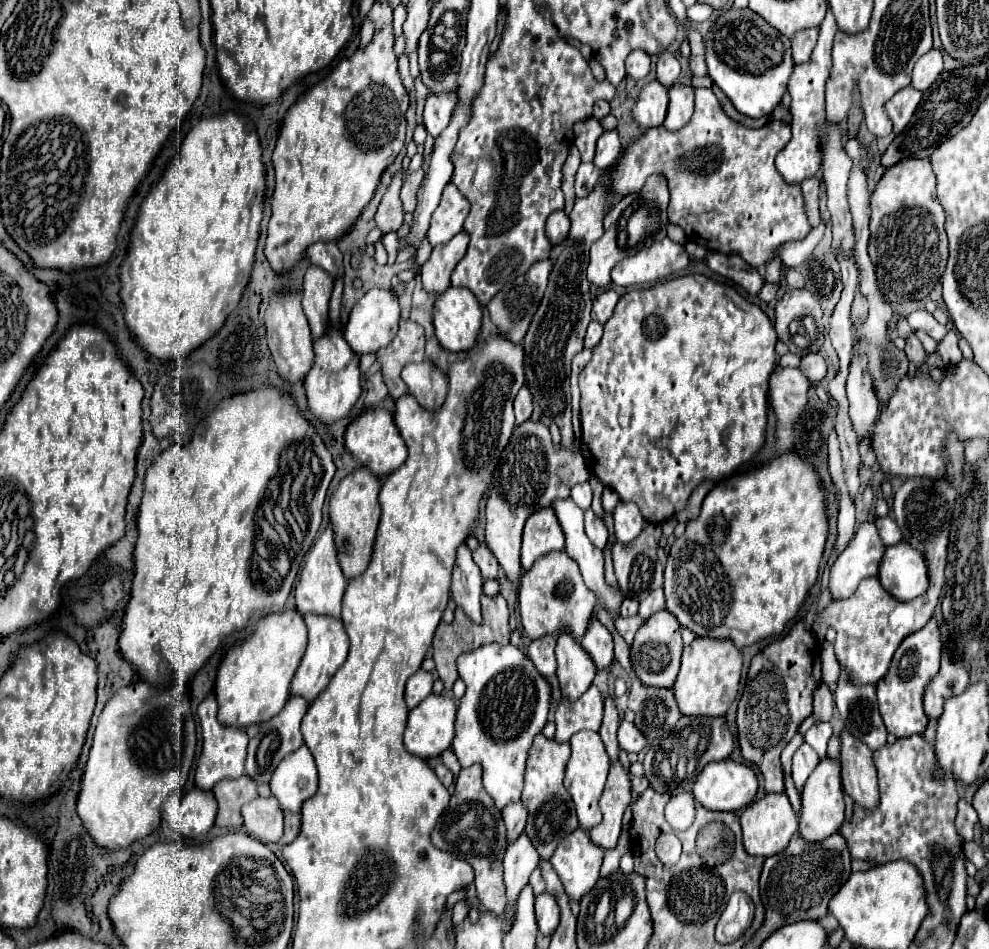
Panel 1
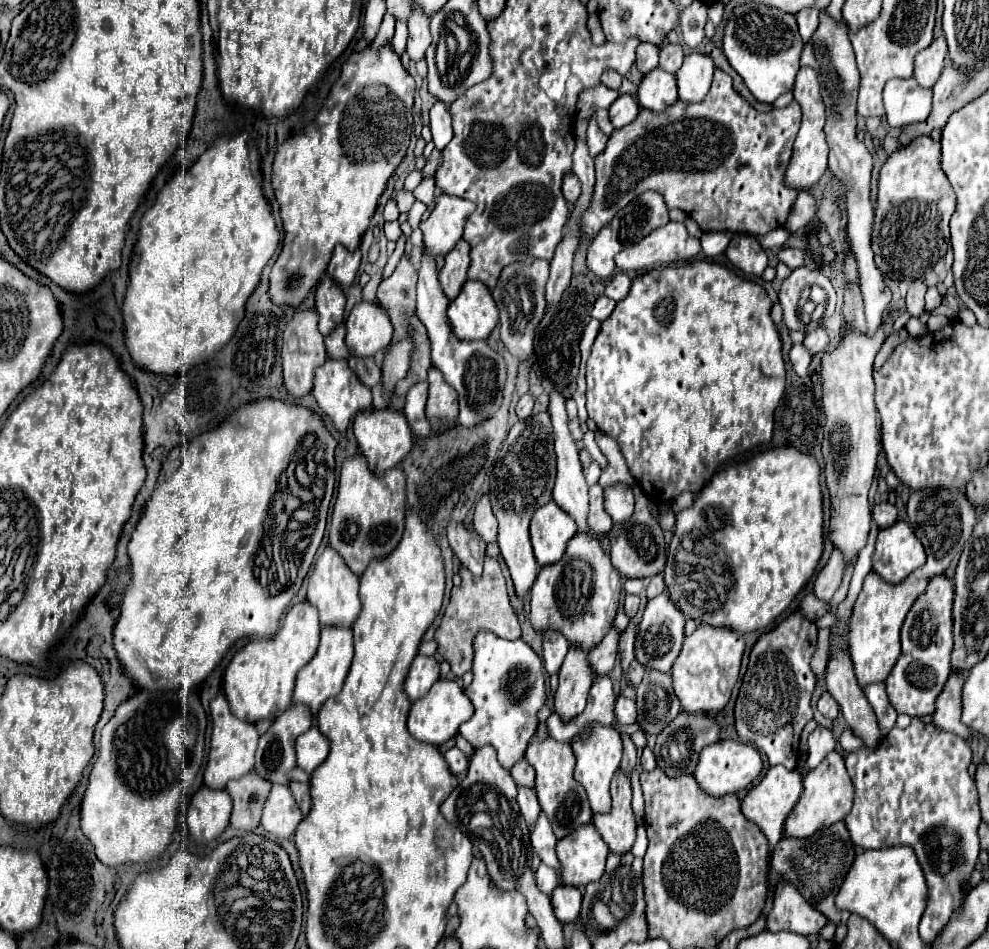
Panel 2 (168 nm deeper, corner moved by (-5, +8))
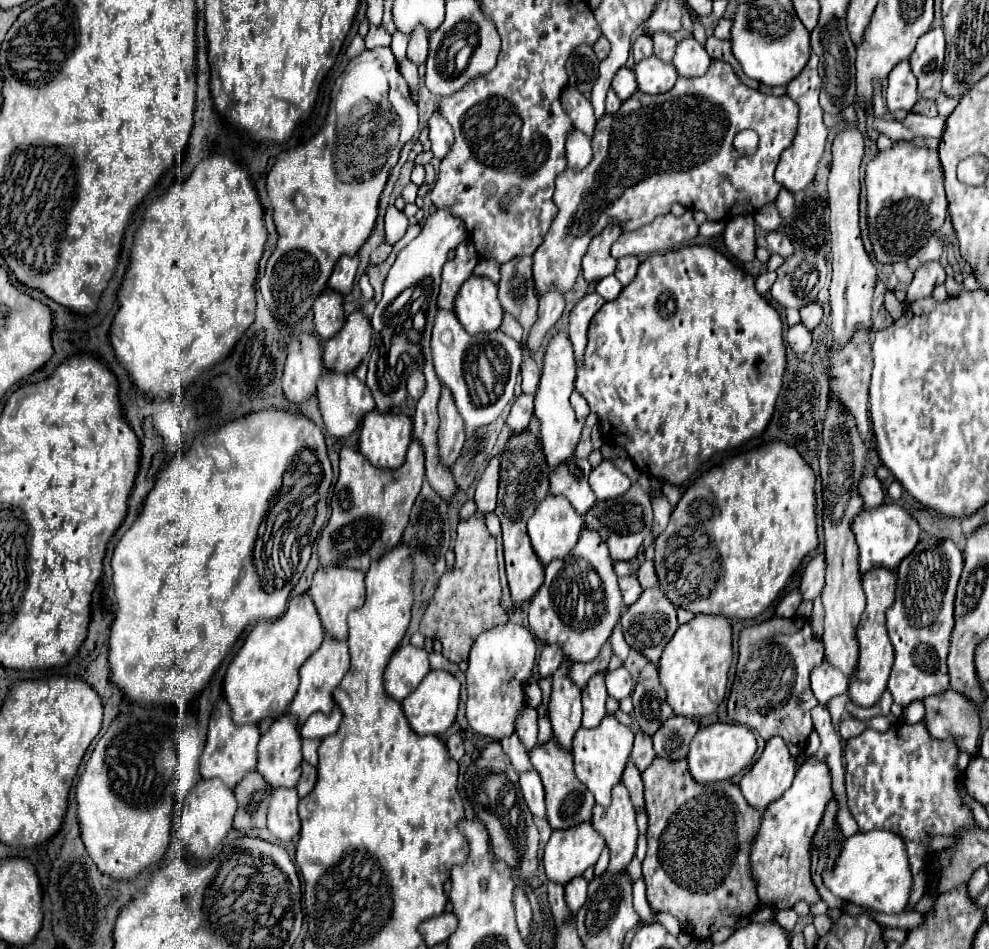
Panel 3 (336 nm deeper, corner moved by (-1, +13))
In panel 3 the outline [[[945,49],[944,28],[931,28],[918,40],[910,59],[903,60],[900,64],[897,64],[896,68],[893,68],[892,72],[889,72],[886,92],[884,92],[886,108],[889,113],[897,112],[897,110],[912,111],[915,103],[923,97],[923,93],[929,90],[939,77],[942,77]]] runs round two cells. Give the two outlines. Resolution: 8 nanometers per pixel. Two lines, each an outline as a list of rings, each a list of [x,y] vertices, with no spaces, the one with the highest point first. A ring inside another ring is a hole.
[[[943,27],[931,28],[918,40],[912,56],[910,56],[910,68],[918,81],[918,91],[923,93],[942,77],[944,69],[944,55],[946,38]]]
[[[910,59],[903,60],[888,74],[884,99],[888,112],[910,110],[922,96],[918,91],[918,81],[910,68]]]

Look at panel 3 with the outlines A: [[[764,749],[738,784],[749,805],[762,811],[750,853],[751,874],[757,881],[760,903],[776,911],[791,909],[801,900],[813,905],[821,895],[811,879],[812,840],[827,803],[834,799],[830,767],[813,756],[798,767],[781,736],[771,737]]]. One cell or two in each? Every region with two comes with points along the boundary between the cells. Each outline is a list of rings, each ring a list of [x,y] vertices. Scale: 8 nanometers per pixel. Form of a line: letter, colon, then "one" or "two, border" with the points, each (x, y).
A: two, border (798, 767), (790, 785), (762, 811)

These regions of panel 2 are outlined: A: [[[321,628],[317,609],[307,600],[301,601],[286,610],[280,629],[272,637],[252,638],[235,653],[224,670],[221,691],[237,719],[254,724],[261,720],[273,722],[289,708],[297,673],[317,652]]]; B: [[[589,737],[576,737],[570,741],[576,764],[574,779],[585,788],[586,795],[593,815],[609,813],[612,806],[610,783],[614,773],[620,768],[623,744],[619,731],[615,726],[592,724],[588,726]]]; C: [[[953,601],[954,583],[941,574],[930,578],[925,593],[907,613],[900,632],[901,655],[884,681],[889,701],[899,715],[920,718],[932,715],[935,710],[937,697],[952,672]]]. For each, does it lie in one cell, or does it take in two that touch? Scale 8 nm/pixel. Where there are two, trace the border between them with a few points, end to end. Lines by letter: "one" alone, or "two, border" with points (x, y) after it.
A: one
B: one
C: one

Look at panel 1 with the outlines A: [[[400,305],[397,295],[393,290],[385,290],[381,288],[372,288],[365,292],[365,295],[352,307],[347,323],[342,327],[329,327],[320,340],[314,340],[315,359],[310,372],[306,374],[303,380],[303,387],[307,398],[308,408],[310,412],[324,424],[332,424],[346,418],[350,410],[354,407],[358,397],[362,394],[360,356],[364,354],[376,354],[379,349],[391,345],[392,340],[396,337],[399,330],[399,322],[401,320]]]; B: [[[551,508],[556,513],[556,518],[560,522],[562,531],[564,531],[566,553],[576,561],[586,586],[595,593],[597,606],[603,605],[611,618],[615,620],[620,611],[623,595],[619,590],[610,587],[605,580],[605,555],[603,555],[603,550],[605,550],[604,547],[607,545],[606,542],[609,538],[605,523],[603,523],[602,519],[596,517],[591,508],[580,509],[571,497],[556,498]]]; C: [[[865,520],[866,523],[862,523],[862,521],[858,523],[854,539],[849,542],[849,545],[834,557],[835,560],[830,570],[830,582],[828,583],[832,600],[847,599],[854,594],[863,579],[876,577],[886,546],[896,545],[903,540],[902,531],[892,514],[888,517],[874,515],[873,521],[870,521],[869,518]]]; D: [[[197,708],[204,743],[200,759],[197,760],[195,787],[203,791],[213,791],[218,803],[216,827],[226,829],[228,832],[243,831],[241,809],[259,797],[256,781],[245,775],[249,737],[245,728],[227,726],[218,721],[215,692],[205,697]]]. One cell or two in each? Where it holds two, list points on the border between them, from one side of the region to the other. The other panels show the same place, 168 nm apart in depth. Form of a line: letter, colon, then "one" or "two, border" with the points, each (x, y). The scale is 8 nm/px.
A: two, border (342, 327), (343, 338), (360, 355)
B: two, border (585, 510), (585, 534), (592, 543), (602, 550)
C: two, border (872, 521), (881, 542), (885, 546)
D: two, border (244, 775), (223, 778), (212, 789)

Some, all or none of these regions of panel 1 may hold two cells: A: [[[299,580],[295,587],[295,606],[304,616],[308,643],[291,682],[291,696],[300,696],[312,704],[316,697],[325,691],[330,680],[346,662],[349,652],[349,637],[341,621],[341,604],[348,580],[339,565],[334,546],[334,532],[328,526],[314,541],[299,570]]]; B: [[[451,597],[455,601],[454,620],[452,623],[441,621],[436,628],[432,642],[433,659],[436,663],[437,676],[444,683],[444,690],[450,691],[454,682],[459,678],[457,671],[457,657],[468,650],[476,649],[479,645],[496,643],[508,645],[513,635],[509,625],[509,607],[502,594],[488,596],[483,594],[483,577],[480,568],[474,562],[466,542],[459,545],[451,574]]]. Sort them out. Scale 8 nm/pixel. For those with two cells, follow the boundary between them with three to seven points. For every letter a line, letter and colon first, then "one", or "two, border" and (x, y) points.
A: two, border (303, 615), (306, 613), (324, 614), (340, 619)
B: two, border (482, 593), (480, 596), (479, 621), (470, 619), (457, 606)

